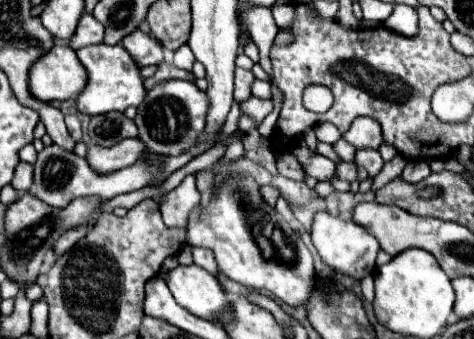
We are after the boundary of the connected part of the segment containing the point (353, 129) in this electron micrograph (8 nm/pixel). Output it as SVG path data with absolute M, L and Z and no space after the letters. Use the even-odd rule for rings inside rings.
M356 118L350 126L350 130L344 134L344 140L354 144L356 148L378 148L382 144L382 132L380 124L372 118Z

